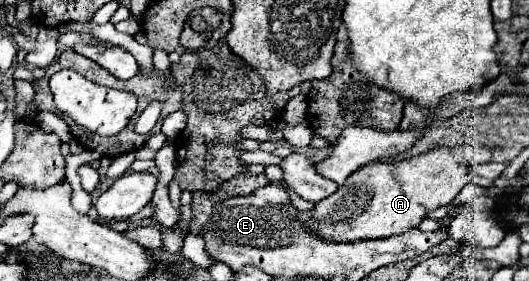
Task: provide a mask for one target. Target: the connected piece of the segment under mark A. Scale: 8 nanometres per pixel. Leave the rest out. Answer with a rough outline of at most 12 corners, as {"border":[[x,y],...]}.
{"border":[[490,147],[368,163],[306,227],[338,243],[418,227]]}

